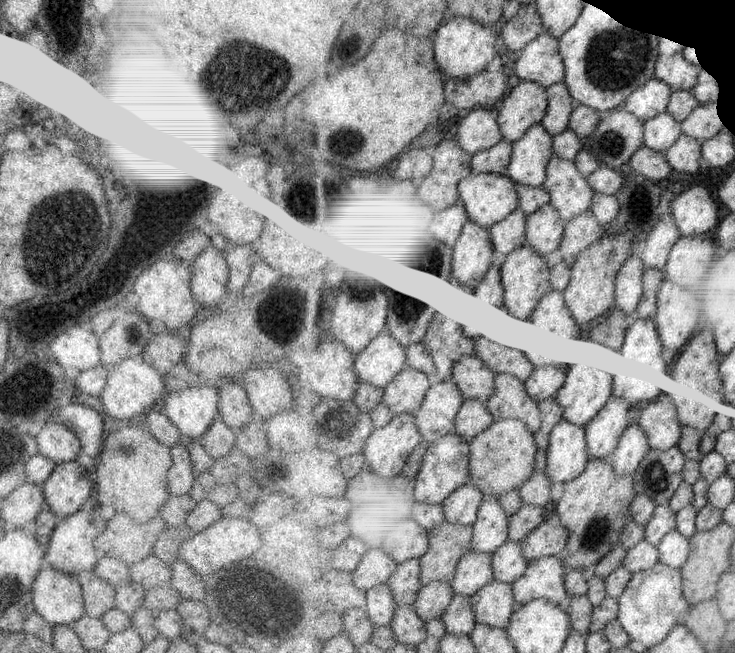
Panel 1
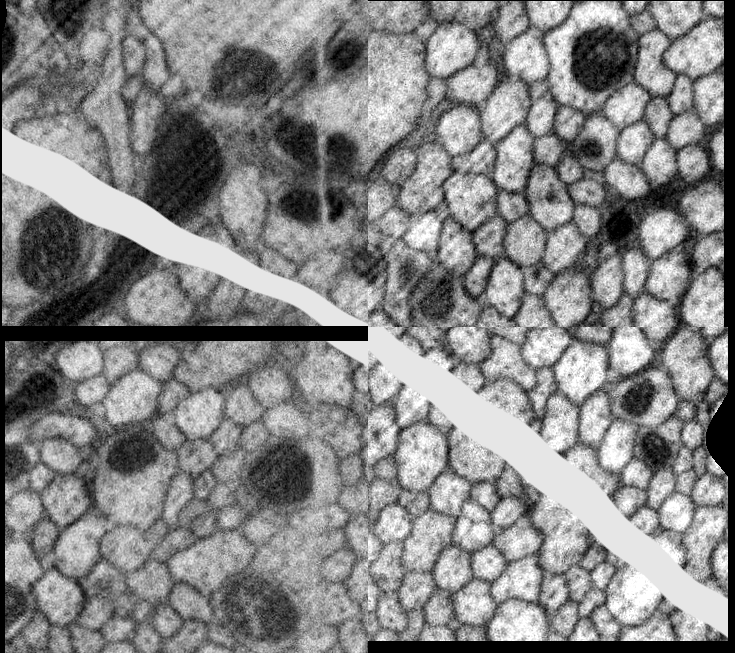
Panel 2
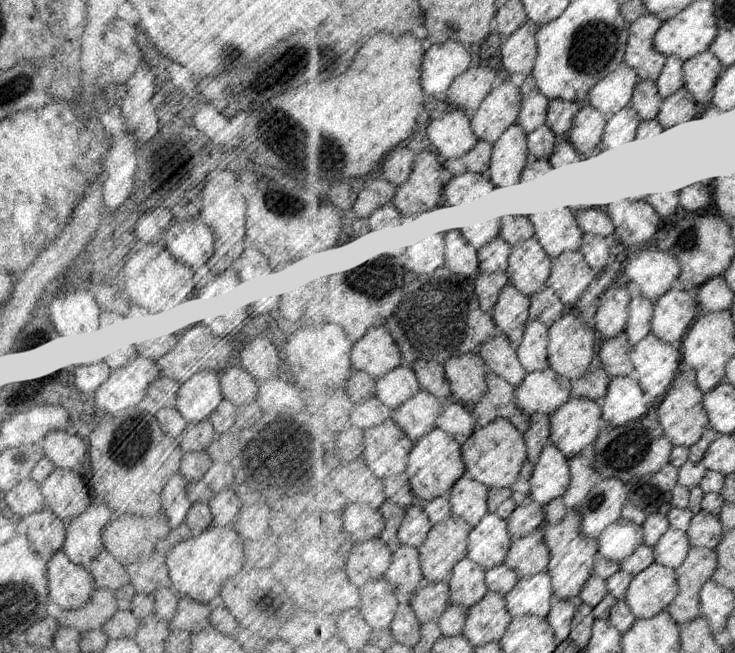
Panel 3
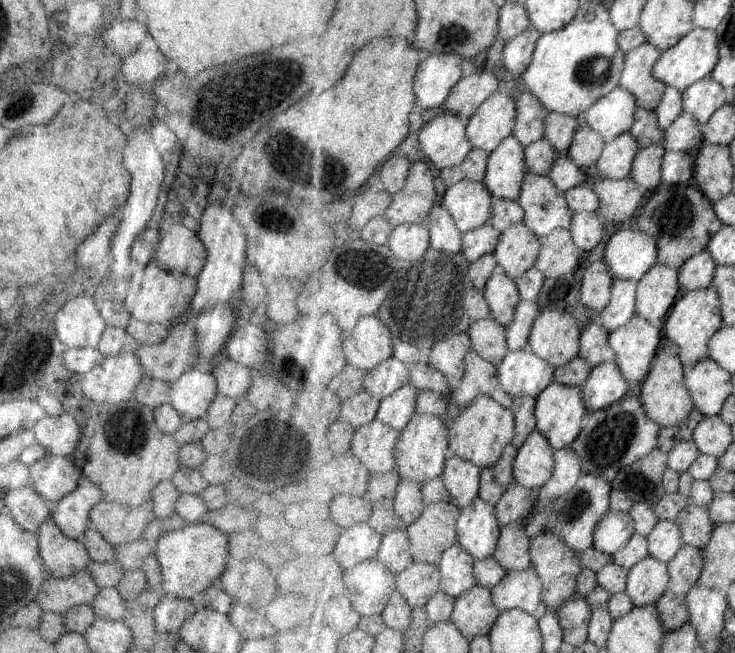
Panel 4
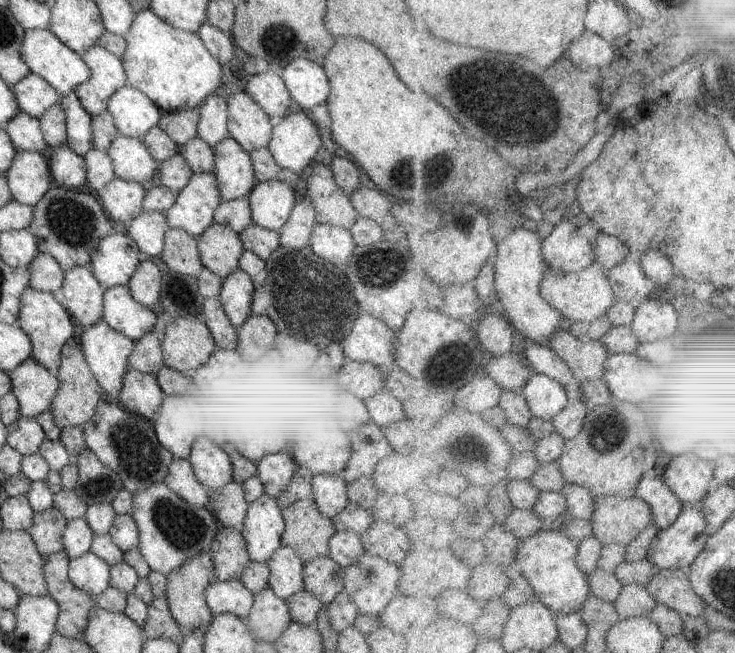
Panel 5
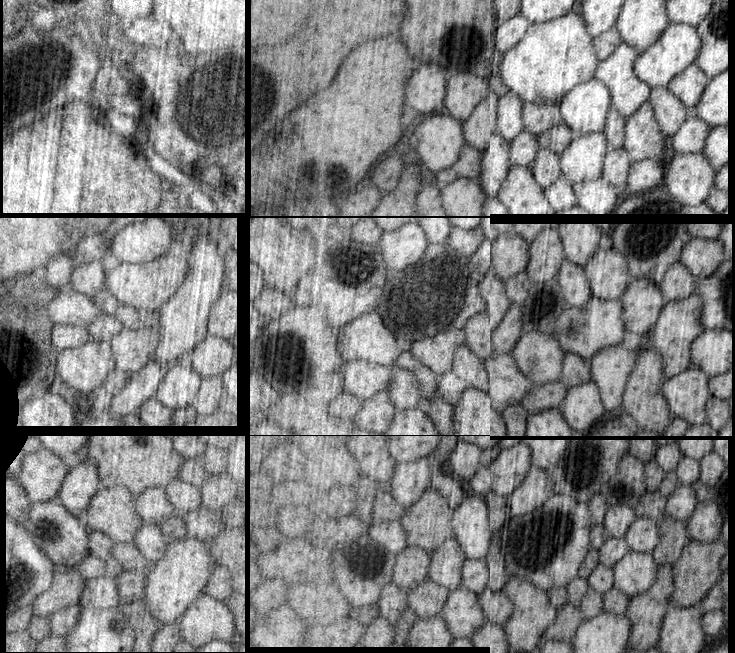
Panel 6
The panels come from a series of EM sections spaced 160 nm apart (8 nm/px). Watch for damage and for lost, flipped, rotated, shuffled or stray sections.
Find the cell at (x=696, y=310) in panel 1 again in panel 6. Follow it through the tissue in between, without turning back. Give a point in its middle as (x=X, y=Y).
(x=612, y=368)

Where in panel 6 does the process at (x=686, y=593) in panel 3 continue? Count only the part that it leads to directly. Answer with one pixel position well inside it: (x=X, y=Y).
(x=648, y=611)

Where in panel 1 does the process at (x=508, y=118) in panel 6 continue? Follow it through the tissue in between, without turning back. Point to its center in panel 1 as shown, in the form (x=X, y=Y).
(x=561, y=105)

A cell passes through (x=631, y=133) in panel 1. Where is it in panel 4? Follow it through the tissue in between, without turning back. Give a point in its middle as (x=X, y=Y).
(x=588, y=148)

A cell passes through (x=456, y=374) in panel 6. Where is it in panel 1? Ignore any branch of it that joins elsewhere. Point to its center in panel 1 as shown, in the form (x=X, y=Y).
(x=513, y=401)

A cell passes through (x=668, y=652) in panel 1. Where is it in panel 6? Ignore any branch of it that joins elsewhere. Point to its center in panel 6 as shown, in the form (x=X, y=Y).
(x=602, y=640)

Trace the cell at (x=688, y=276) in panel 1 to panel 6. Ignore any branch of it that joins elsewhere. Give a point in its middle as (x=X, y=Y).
(x=644, y=301)

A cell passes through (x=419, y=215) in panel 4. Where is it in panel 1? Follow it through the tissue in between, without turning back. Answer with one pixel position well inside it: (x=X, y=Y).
(x=440, y=190)

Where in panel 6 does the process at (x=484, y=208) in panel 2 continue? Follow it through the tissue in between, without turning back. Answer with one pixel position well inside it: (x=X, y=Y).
(x=465, y=200)

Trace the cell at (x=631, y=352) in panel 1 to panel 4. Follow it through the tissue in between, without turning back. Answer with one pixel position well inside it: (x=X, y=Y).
(x=607, y=385)

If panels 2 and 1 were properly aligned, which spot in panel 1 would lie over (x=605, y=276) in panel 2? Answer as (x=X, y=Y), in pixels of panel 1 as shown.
(x=620, y=265)

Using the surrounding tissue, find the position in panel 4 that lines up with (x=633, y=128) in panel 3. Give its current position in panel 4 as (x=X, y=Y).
(x=641, y=153)

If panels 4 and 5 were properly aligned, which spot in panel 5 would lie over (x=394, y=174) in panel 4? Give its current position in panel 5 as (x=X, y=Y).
(x=340, y=174)

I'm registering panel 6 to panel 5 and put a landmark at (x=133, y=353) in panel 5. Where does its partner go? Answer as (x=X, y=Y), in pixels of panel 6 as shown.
(x=597, y=359)

